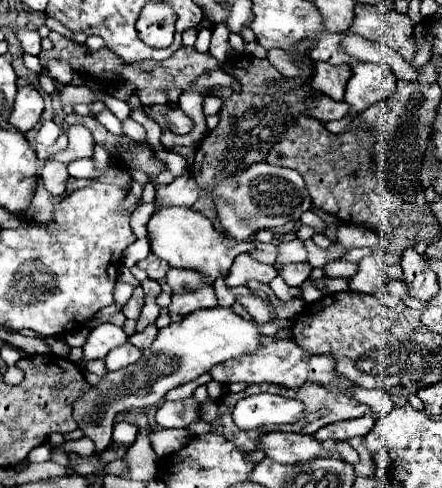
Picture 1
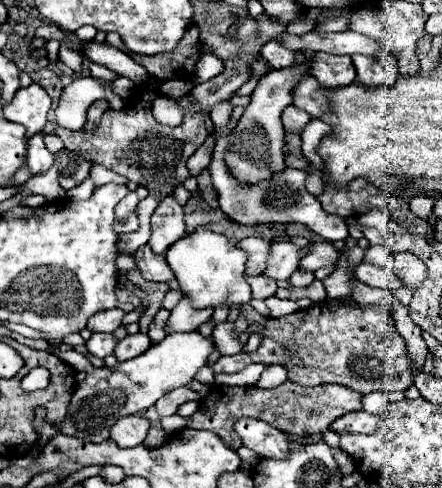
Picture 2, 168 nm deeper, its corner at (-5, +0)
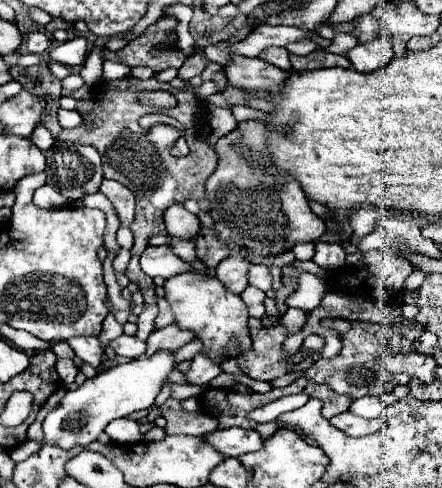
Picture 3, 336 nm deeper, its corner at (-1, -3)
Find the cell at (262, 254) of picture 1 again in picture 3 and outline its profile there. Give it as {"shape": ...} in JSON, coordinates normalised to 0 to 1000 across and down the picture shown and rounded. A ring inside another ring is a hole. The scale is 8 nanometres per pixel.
{"shape":[[[525,520],[489,545],[489,566],[520,598],[548,602],[548,594],[561,586],[561,545],[566,537],[548,520]]]}

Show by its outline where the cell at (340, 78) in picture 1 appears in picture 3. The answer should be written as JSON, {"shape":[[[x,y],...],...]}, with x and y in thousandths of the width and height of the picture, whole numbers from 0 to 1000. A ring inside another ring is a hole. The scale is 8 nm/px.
{"shape":[[[733,98],[701,107],[697,115],[656,115],[661,143],[665,148],[688,148],[688,143],[724,143],[724,139],[792,139],[792,123],[783,115],[747,111]]]}

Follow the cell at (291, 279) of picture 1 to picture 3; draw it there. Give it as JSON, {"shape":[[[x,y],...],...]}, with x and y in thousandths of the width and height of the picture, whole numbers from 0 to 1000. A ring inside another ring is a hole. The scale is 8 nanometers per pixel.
{"shape":[[[715,496],[715,520],[706,533],[719,545],[742,549],[742,553],[774,553],[783,545],[778,529],[783,529],[783,516],[778,516],[774,500],[765,500],[765,496]]]}

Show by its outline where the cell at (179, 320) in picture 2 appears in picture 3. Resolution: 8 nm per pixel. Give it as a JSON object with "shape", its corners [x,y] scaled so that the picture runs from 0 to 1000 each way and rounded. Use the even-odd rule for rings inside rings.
{"shape":[[[385,664],[385,668],[362,672],[362,676],[348,676],[339,684],[339,693],[330,697],[330,709],[335,709],[330,713],[330,725],[344,730],[344,721],[357,721],[367,713],[403,717],[416,705],[425,705],[434,693],[439,693],[439,680],[434,676],[412,676],[403,664]]]}

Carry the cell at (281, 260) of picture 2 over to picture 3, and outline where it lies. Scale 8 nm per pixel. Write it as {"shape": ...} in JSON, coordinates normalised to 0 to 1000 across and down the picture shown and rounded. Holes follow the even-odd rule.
{"shape":[[[570,541],[566,557],[561,557],[561,578],[566,586],[579,586],[588,594],[611,594],[611,578],[615,578],[615,561],[611,549],[597,541]]]}

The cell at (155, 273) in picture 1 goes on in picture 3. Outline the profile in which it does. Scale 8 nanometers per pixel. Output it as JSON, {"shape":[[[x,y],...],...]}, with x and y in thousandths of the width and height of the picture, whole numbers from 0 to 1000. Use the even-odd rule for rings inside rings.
{"shape":[[[335,504],[317,529],[317,545],[326,561],[335,561],[339,570],[353,570],[353,566],[385,570],[398,557],[412,557],[416,549],[425,549],[425,541],[403,525],[394,525],[380,504]]]}

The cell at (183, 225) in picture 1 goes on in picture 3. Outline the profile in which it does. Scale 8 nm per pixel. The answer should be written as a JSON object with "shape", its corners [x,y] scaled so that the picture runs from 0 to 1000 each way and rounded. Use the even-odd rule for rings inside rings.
{"shape":[[[430,545],[425,557],[380,570],[371,578],[371,594],[376,594],[376,615],[385,619],[398,643],[398,664],[407,664],[407,672],[443,680],[443,689],[475,717],[475,734],[502,742],[516,721],[538,730],[543,713],[566,713],[561,631],[538,602],[525,602],[489,570],[489,557],[480,549],[443,553],[439,545]]]}

